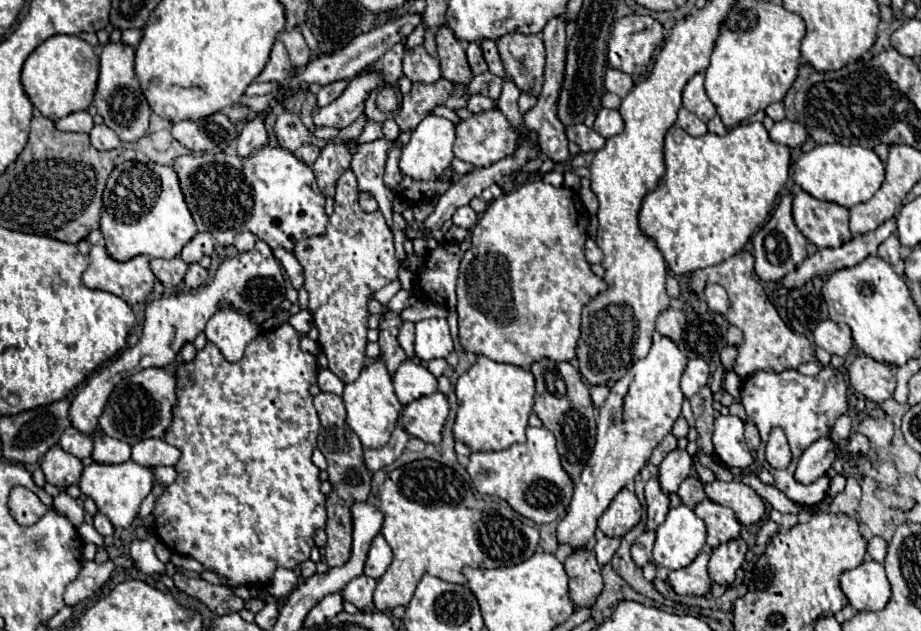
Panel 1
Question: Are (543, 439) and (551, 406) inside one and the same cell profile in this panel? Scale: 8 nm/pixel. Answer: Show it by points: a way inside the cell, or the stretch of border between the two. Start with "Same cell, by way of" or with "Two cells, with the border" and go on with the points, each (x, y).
Two cells, with the border (543, 426), (554, 434), (562, 467), (568, 473), (569, 478), (572, 478), (574, 481)

